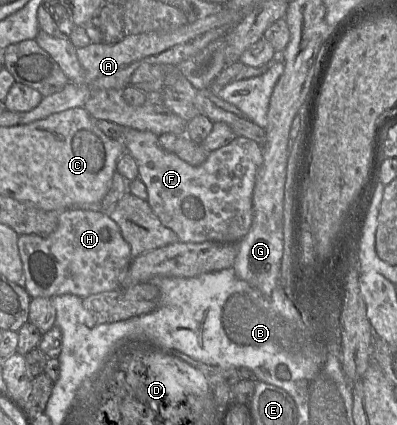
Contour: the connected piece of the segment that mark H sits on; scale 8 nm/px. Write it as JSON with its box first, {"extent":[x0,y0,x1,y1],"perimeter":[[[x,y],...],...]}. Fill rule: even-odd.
{"extent":[17,209,135,298],"perimeter":[[[67,209],[60,211],[58,218],[58,226],[50,236],[43,238],[35,234],[20,235],[17,244],[19,249],[19,256],[21,258],[21,262],[23,265],[24,288],[31,298],[35,297],[50,298],[63,294],[72,294],[80,298],[86,298],[92,294],[98,294],[105,291],[112,291],[114,289],[127,287],[127,285],[135,285],[135,284],[126,284],[126,273],[129,270],[129,267],[133,261],[131,254],[131,247],[124,240],[117,223],[112,218],[110,218],[107,212],[91,211],[83,209]]]}

